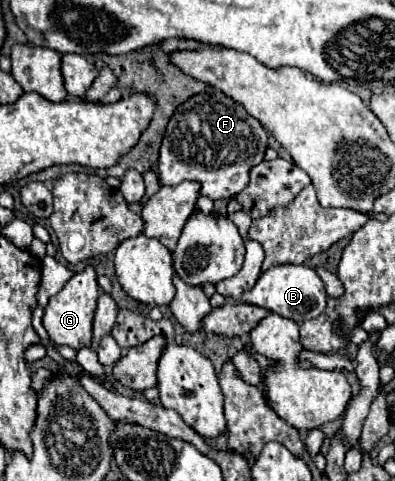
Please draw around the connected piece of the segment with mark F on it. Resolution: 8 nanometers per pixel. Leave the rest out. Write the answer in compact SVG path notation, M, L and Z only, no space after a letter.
M208 87L208 91L194 95L182 103L164 133L158 159L158 177L162 185L178 185L180 181L198 181L202 195L210 199L232 199L250 183L250 169L264 161L268 149L266 129L246 113L246 109L232 101L222 91Z

